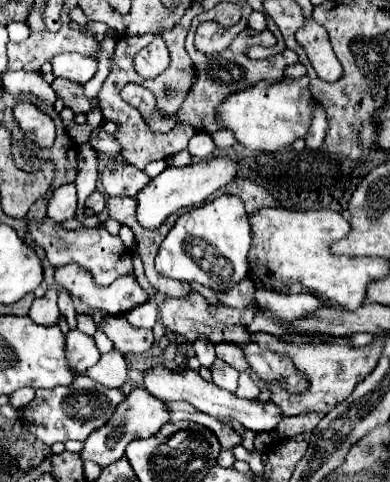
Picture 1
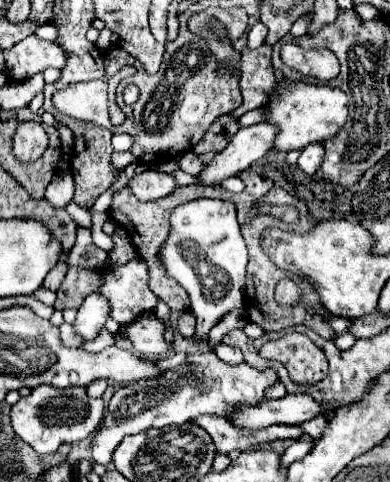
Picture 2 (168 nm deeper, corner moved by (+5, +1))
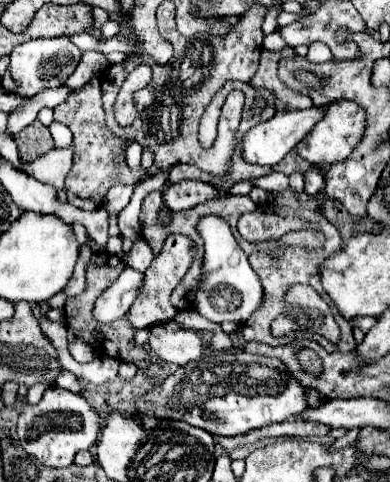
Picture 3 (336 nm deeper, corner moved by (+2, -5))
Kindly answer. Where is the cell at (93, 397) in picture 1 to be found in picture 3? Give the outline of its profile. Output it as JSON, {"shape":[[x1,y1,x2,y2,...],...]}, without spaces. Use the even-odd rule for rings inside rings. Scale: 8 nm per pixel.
{"shape":[[50,386,38,404,26,404,18,418,18,438,22,448,44,466,70,466,78,450,88,450,102,432,102,418,96,408,82,396,60,386]]}

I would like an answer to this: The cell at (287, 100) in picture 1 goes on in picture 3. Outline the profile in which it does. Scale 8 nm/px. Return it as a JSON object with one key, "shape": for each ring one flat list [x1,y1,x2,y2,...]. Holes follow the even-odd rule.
{"shape":[[336,100,326,104,326,112,320,122,314,124,314,128,306,134,306,138,296,146,298,156,308,160,310,164,326,164,330,166,332,162,346,160,348,154,354,150,354,146,360,142,362,132,364,132,364,110,350,102,350,100]]}

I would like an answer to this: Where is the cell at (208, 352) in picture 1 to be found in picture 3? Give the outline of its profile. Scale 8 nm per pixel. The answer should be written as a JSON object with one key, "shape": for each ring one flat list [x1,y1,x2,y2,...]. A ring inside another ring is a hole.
{"shape":[[206,214,196,224,198,234,204,240,204,258,202,258,202,280,196,290,194,308,200,316,214,324,236,322,244,324,246,318,260,306,262,284,258,274,252,270,246,252,238,246,230,224,218,214]]}

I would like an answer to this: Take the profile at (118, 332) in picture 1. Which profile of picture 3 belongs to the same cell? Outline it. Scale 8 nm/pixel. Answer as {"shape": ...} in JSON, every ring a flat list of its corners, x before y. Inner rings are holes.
{"shape":[[172,320,150,328,148,350,164,362,186,366,202,354,202,348,204,342,198,338,194,330,180,328]]}

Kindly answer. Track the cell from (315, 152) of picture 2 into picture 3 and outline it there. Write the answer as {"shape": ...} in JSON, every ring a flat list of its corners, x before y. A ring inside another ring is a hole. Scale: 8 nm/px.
{"shape":[[312,166,304,174,304,192,308,196,316,196,324,188,324,168,322,166]]}

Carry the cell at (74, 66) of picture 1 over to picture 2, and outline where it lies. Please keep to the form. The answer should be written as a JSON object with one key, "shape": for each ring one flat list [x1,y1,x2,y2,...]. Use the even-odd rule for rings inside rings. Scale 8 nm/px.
{"shape":[[27,36,13,48,5,50,7,78,11,82,23,82,33,74,45,72,45,68,63,68,67,62,65,52,57,42]]}

